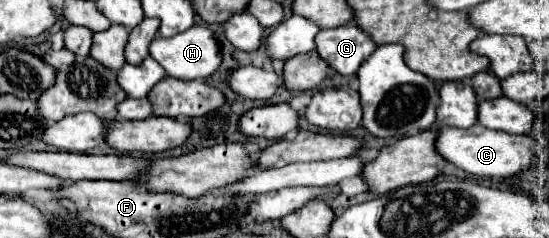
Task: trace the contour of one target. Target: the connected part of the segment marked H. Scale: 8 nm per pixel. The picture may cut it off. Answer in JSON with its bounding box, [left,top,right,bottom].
[149,26,221,80]

